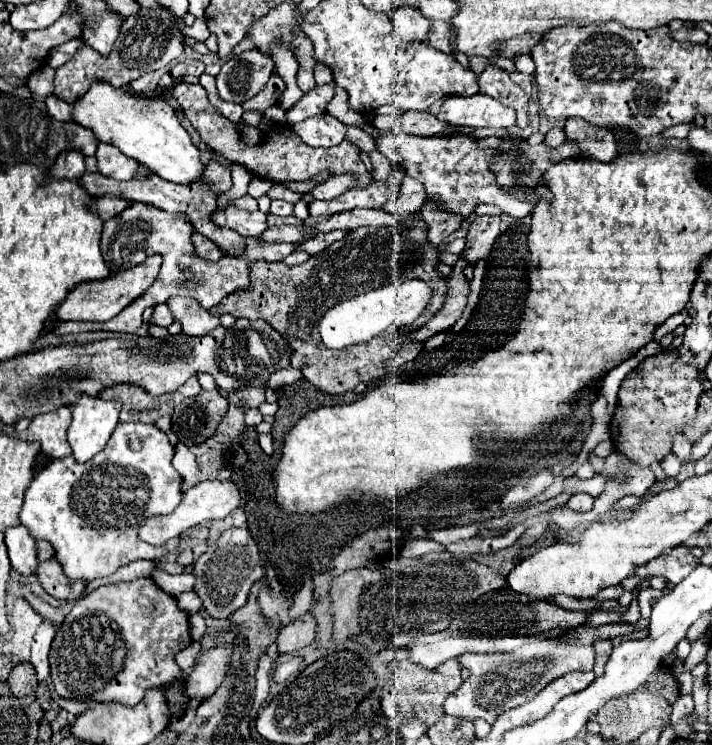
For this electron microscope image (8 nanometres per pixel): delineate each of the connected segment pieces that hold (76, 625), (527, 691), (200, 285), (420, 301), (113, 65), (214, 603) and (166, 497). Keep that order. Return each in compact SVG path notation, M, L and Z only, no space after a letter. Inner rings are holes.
M152 579L100 585L74 603L56 631L48 655L52 685L62 699L114 701L134 707L148 689L166 685L180 675L174 657L190 643L188 615Z
M538 639L538 641L522 645L520 649L512 651L512 653L494 653L494 655L490 655L490 653L464 653L464 655L458 657L458 661L470 671L470 677L454 693L450 693L446 697L444 711L448 715L462 717L462 719L468 719L468 721L484 719L492 725L498 719L500 713L534 699L536 693L544 685L548 685L548 681L554 681L556 677L562 677L564 673L572 671L572 669L592 671L592 667L594 667L594 645L574 645L574 643L556 643L554 639Z
M132 203L132 207L124 209L120 217L112 217L104 223L102 229L102 239L100 239L100 249L104 255L106 265L112 269L112 273L120 273L130 269L132 265L142 263L148 255L162 255L162 267L152 283L152 287L136 301L132 301L132 307L124 307L114 319L104 321L104 323L58 323L56 331L60 335L70 335L70 333L80 333L80 331L116 331L116 333L136 333L142 327L142 311L146 307L154 307L158 303L166 303L168 297L172 295L182 295L182 297L192 297L200 301L202 307L210 309L214 307L222 297L246 289L250 285L250 259L248 257L238 257L236 261L218 261L210 263L200 257L196 257L190 237L194 229L188 225L186 217L172 217L170 213L164 213L162 209L156 209L152 205L140 205Z
M424 281L388 283L380 289L374 289L374 291L368 291L364 295L352 297L348 301L338 303L332 309L328 309L328 313L324 315L324 319L320 323L322 341L330 349L342 349L342 347L348 347L348 345L364 343L364 341L368 341L368 339L384 333L384 331L406 327L416 317L420 317L420 313L428 305L430 297L432 297L432 289Z
M164 7L156 9L156 11L140 9L140 13L136 13L136 17L124 19L124 25L120 29L120 37L116 39L114 49L108 57L100 57L100 53L96 53L88 45L84 45L80 49L80 53L76 53L76 57L72 57L72 61L68 61L66 65L56 69L54 97L72 105L88 91L88 87L94 81L110 83L116 89L124 87L148 71L156 71L156 69L166 67L168 63L178 59L178 55L182 51L184 51L184 43L180 39L180 31L174 27L172 13Z
M248 527L226 529L220 539L212 547L208 547L208 551L194 563L192 573L196 573L194 593L202 599L202 607L206 609L206 613L212 619L228 619L246 603L252 583L264 575L260 551Z
M118 423L106 449L94 455L86 463L76 463L72 457L56 459L42 469L30 483L24 495L24 505L18 513L20 525L24 525L32 539L44 539L54 547L54 557L62 565L64 575L70 581L92 581L98 577L112 575L118 567L128 565L136 559L160 559L170 553L178 553L180 537L170 539L166 545L148 545L138 537L140 525L154 515L172 513L182 501L182 477L172 467L174 447L168 435L156 425L144 423Z

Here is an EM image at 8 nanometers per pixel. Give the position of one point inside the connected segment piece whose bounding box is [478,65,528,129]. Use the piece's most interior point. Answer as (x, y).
(494, 82)

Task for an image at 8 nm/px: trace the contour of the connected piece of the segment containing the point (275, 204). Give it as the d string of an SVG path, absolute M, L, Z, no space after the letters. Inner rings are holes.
M272 201L272 205L270 205L270 213L272 215L282 215L282 217L292 215L292 209L294 209L294 205L286 203L286 201Z

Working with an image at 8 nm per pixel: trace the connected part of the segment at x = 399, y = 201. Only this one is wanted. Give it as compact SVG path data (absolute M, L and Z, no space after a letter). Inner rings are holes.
M404 179L400 195L396 199L388 201L388 205L384 205L384 209L394 215L410 215L410 213L420 211L422 203L424 203L424 189L420 189L420 185L416 185L416 181Z

